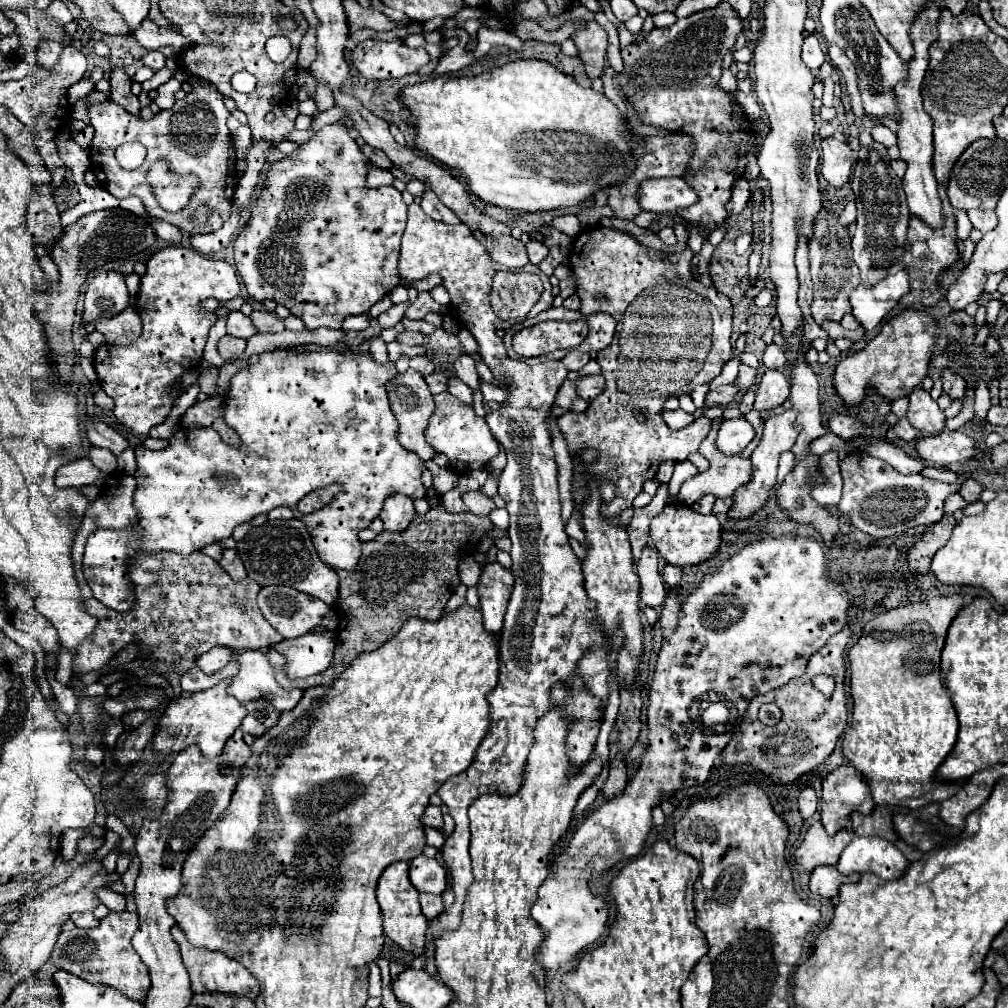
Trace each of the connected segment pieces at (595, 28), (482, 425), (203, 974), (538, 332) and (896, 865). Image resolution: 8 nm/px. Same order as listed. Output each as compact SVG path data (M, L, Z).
M588 22L584 28L572 34L572 40L580 50L580 58L586 66L586 76L590 80L600 78L604 68L604 54L608 48L606 30L598 22Z
M448 391L434 395L433 399L436 402L436 412L430 418L430 426L426 430L428 444L434 446L440 454L446 454L450 458L450 466L466 466L460 468L460 472L484 468L486 462L490 462L498 454L498 442L492 436L486 420L476 416L472 408L468 408Z
M178 926L172 928L172 938L174 938L174 942L176 942L178 948L180 948L182 962L184 962L184 966L186 966L186 970L188 970L190 984L192 984L194 988L204 988L204 990L208 990L208 992L218 992L218 994L226 994L226 996L234 996L234 998L242 998L242 996L244 996L244 998L250 998L252 1002L258 998L258 994L260 994L258 980L252 978L252 974L250 974L240 962L228 958L228 956L222 954L222 952L210 952L210 950L206 950L206 948L196 948L196 946L192 946L192 944L188 942L186 934L184 934Z
M584 320L574 322L544 321L530 328L522 328L512 338L512 348L518 356L546 356L560 348L576 348L588 334Z
M854 836L844 848L838 872L840 874L874 874L882 880L898 880L908 868L906 856L888 840L876 836Z

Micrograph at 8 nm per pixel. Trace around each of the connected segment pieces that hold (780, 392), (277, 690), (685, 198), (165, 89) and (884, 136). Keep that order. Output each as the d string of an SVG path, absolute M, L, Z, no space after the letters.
M766 370L760 378L754 410L772 410L784 404L790 396L790 380L784 372L778 370Z
M262 650L232 652L230 660L238 660L238 672L232 676L228 694L240 702L268 698L276 710L292 710L302 698L302 690L284 690L274 680L274 670Z
M648 178L638 186L640 210L644 212L676 212L696 202L696 192L682 178Z
M170 78L166 84L162 84L156 92L158 96L154 98L154 104L158 104L160 110L168 110L174 104L174 92L180 88L182 84L176 78Z
M876 126L876 128L872 130L872 138L874 138L876 142L888 146L888 148L896 144L896 134L894 134L890 128L886 128L886 126Z

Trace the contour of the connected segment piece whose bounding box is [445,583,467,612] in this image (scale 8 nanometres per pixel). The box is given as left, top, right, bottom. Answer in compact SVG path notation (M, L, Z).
M460 583L452 593L452 596L445 607L445 611L452 612L461 607L466 602L466 592L467 586Z

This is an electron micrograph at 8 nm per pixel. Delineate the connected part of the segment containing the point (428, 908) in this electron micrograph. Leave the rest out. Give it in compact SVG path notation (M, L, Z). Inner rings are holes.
M420 894L420 904L422 904L422 912L428 920L434 920L442 910L444 910L444 902L440 896L432 896L432 894Z

